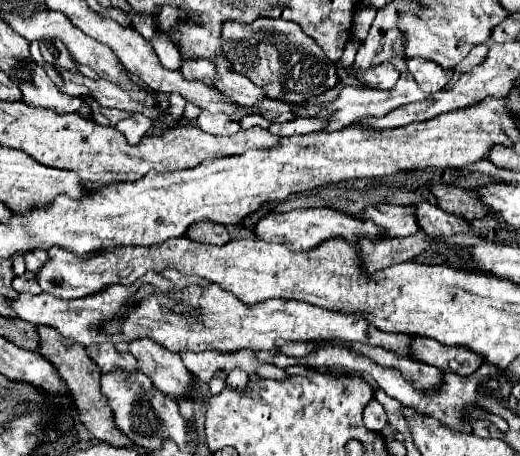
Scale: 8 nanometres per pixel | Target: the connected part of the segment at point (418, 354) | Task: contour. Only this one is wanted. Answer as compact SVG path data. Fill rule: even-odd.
M412 336L410 356L418 362L426 362L444 372L456 374L472 374L482 364L482 358L468 348L452 348L446 344L438 344L436 340L430 340L426 336Z

